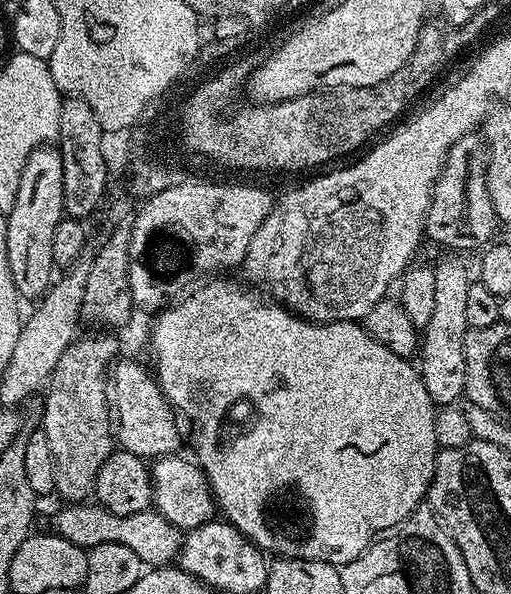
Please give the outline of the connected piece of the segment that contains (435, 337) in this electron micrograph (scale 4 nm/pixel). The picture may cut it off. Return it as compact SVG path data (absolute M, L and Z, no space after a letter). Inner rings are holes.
M442 261L439 265L435 264L433 270L436 275L436 303L432 319L428 319L428 327L420 337L420 372L428 395L434 400L435 406L441 407L455 404L466 391L464 342L468 326L464 310L467 308L472 273L458 261Z

